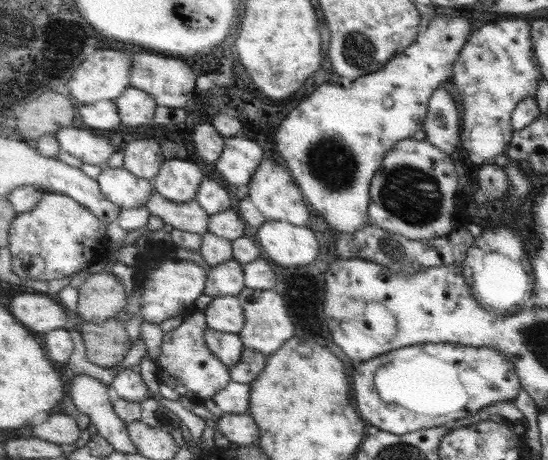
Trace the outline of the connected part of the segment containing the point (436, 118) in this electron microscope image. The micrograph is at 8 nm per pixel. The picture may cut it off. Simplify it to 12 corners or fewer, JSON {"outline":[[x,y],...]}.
{"outline":[[446,86],[428,98],[424,140],[448,156],[460,144],[460,118]]}

